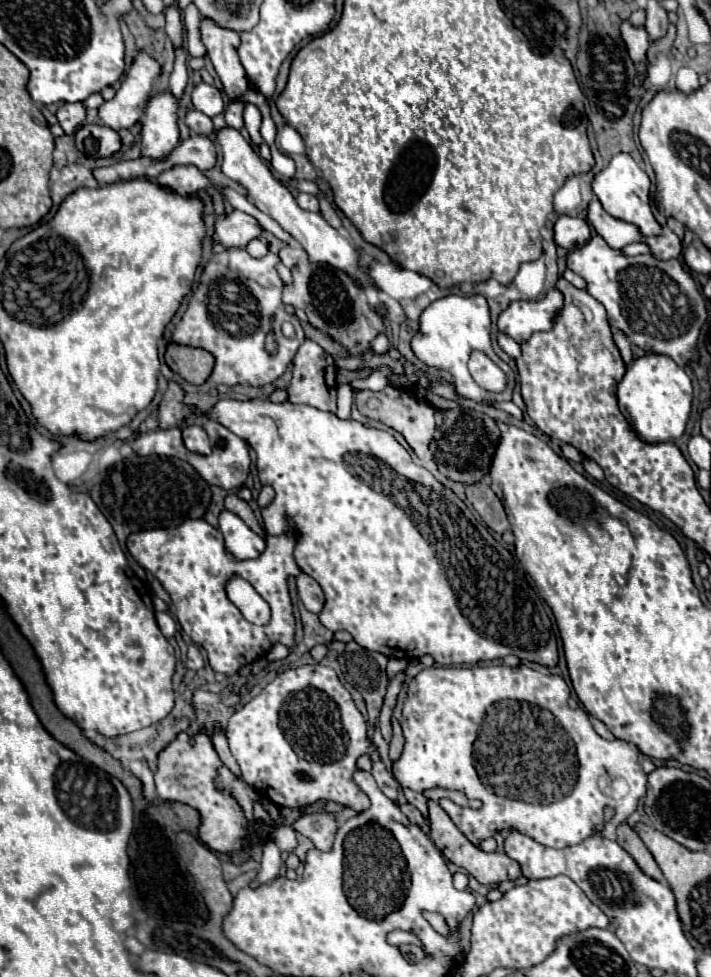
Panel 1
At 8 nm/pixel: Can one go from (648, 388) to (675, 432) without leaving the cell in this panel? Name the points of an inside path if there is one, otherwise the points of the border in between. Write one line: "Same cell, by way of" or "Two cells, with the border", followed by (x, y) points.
Same cell, by way of (675, 423)

